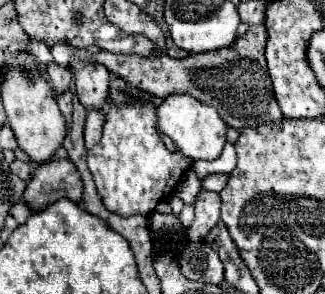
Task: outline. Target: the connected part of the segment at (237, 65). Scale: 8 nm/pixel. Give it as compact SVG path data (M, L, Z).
M260 24L260 26L250 26L250 30L244 36L240 36L230 48L220 48L216 52L188 54L182 60L164 54L142 58L142 56L118 56L110 52L98 52L86 56L84 62L88 60L94 64L102 64L114 76L126 80L130 86L150 92L158 98L166 98L172 94L190 94L196 100L214 106L228 126L236 130L244 130L266 122L278 122L284 118L274 98L272 80L264 58L264 46L266 46L266 28L264 24Z

